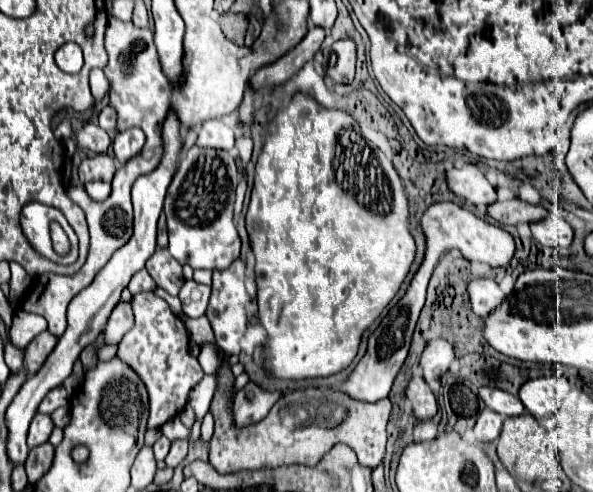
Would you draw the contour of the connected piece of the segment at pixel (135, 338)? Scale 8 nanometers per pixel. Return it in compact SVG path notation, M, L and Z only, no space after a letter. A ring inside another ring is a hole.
M140 292L132 298L134 328L118 344L118 358L126 362L144 382L150 398L148 430L162 428L170 418L184 410L190 390L202 380L204 372L188 352L188 332L184 322L172 314L170 306L154 292Z

